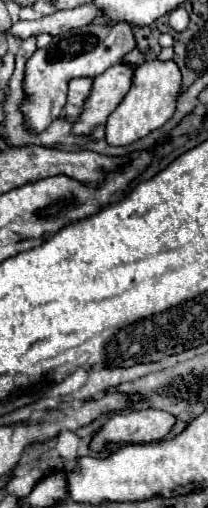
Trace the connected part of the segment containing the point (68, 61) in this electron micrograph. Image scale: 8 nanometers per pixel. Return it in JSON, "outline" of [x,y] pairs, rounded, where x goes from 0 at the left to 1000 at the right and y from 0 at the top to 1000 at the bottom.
{"outline":[[[418,47],[370,59],[332,59],[293,71],[264,71],[226,94],[178,98],[120,126],[120,154],[111,154],[120,197],[91,209],[120,236],[120,252],[159,264],[197,264],[264,232],[293,228],[332,157],[380,150],[457,154],[495,146],[524,130],[582,118],[582,106],[639,98],[639,91],[659,91],[639,59],[620,59],[620,51],[601,47],[582,51]]]}

